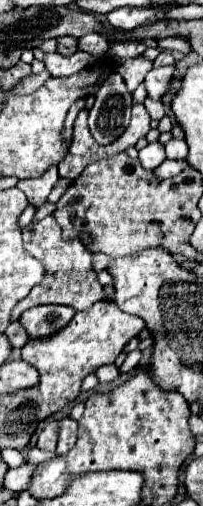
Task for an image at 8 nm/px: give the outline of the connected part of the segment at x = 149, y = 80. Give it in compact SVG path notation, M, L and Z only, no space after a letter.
M162 66L162 68L152 68L146 74L144 86L148 92L148 98L152 100L160 100L162 94L170 88L170 80L174 76L174 66Z

